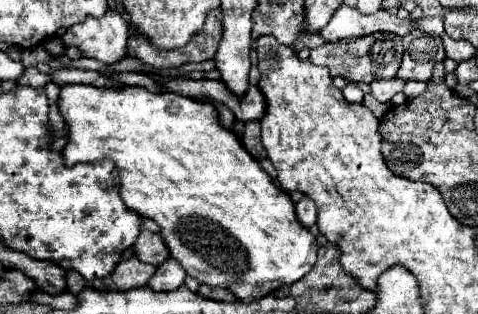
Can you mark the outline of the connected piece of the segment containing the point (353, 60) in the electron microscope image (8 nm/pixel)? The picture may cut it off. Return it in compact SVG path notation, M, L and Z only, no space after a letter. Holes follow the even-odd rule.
M372 33L358 39L342 39L338 43L326 43L322 47L312 49L310 59L324 59L324 65L330 69L332 77L346 77L350 81L364 81L372 83L378 79L392 79L402 63L404 47L402 37L394 33ZM374 59L374 61L370 61Z

